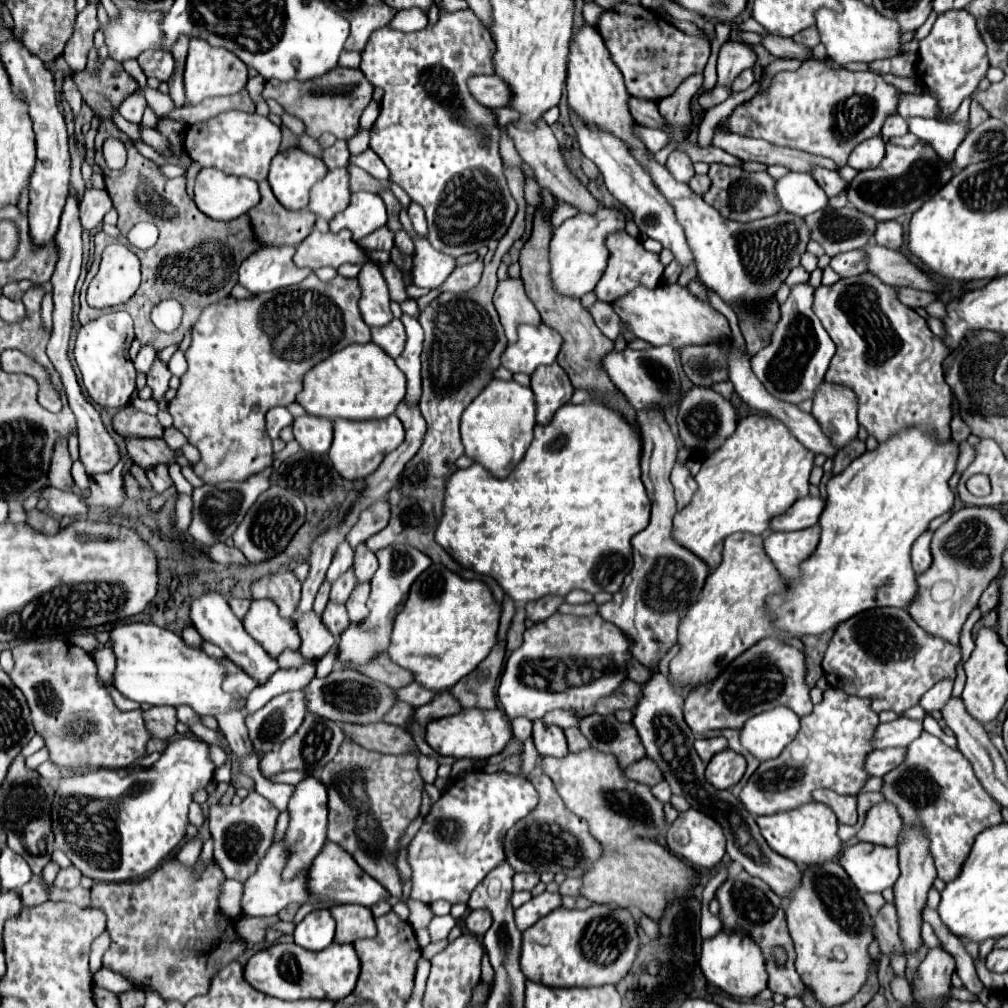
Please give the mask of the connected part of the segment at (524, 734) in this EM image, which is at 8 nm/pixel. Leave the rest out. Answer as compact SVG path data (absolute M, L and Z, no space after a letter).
M515 718L513 720L513 734L515 734L515 740L523 746L527 738L531 738L531 720L527 718Z

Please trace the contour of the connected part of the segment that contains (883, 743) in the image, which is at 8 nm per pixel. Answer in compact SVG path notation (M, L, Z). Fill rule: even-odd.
M905 716L887 722L887 724L879 724L879 728L875 730L873 736L873 748L875 750L883 750L883 748L899 748L899 746L909 746L915 738L919 738L919 734L923 732L923 724L917 720L909 720Z

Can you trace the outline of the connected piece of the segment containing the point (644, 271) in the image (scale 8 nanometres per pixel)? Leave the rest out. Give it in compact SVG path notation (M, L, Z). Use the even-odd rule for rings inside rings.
M625 230L615 232L611 236L607 236L605 246L609 250L609 264L599 280L599 284L595 286L595 294L599 302L615 302L619 296L631 292L637 286L647 286L647 288L655 288L661 284L661 276L663 276L663 264L659 262L659 256L653 252L647 252L641 246L639 238L629 236Z

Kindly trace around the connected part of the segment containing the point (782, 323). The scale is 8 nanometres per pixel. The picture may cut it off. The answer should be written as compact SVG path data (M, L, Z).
M799 284L791 288L791 296L779 308L781 318L773 328L771 344L751 358L751 368L755 370L767 392L789 404L801 404L817 394L829 360L835 354L835 344L831 344L831 338L813 314L811 302L813 288L809 284Z

